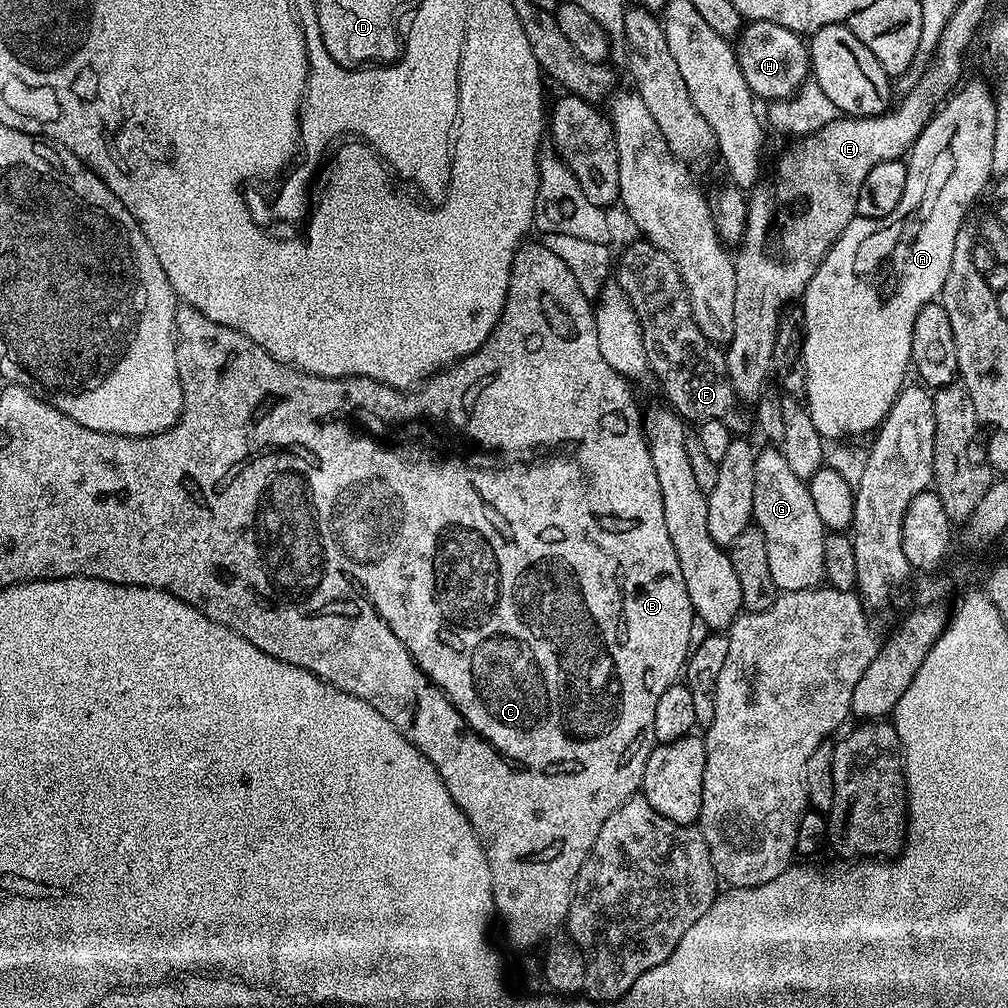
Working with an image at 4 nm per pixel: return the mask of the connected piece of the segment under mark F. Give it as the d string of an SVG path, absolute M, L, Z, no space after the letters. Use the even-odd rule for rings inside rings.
M636 238L615 261L614 280L638 314L651 375L660 379L664 396L669 400L665 401L672 411L688 422L717 420L733 434L747 433L744 431L753 427L754 420L749 413L748 416L744 413L747 411L734 394L726 370L725 349L707 340L702 330L698 330L682 274L678 274L678 266L670 254L658 250L649 240Z

